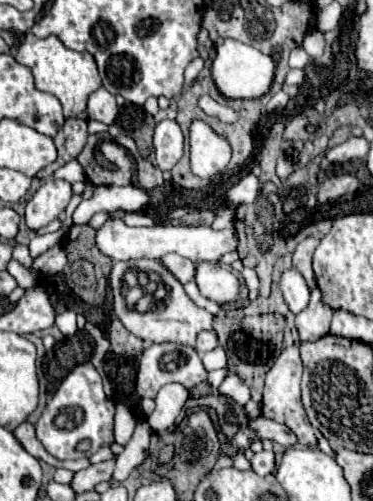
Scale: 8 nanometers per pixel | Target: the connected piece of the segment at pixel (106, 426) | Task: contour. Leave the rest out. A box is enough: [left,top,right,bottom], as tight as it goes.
[35,363,115,461]

